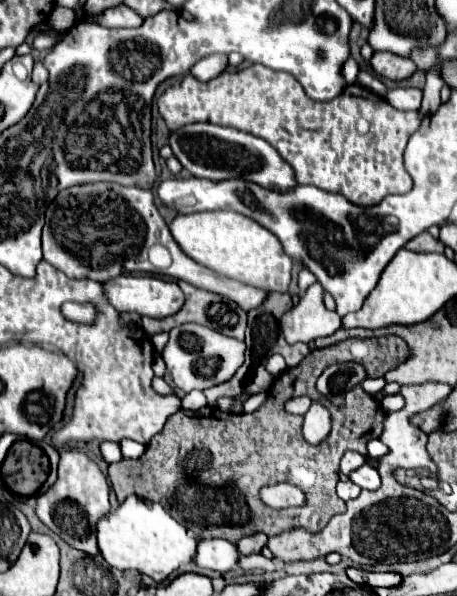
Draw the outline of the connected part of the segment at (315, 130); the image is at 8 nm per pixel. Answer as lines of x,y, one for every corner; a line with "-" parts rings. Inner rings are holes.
253,64
237,72
221,72
209,82
199,82
191,74
185,74
181,82
171,84
159,96
157,108
165,118
169,130
177,130
177,126
183,126
185,122
209,122
257,134
265,138
283,156
285,162
289,162
295,172
297,184
311,184
325,192
341,194
357,206
375,206
385,196
405,194
413,188
413,180
403,168
403,150
409,136
418,130
421,116
418,111
395,110
383,96
379,98
377,94
365,90
361,84
351,84
349,88
349,92
329,102
313,102
311,98
307,98
303,86
291,74

